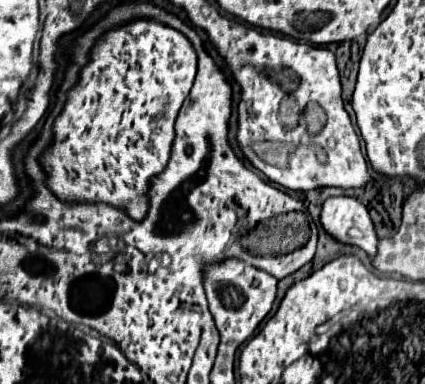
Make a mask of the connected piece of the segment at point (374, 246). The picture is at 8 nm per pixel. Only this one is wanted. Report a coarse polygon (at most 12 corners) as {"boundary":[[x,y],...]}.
{"boundary":[[324,202],[320,220],[336,240],[378,254],[378,238],[362,202]]}

